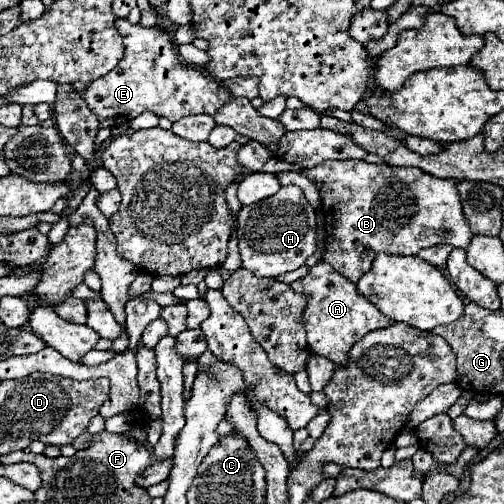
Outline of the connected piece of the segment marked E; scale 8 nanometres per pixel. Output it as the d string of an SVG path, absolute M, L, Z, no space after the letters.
M117 20L115 26L123 36L125 58L107 76L89 82L83 92L83 100L99 118L101 128L127 124L143 112L165 116L171 122L189 114L213 116L225 102L231 100L231 94L221 88L215 78L201 70L183 66L183 60L179 62L171 34L159 26L145 28L141 24L131 24L129 20Z

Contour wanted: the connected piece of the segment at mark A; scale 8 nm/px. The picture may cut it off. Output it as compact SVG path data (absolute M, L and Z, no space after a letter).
M317 262L309 268L309 274L295 280L291 284L295 292L307 292L309 302L303 314L303 324L307 330L307 342L315 354L321 354L335 362L337 366L345 366L349 358L349 348L361 340L365 334L393 326L393 320L383 316L365 296L357 294L357 288L351 280L333 270L333 266L325 262Z

